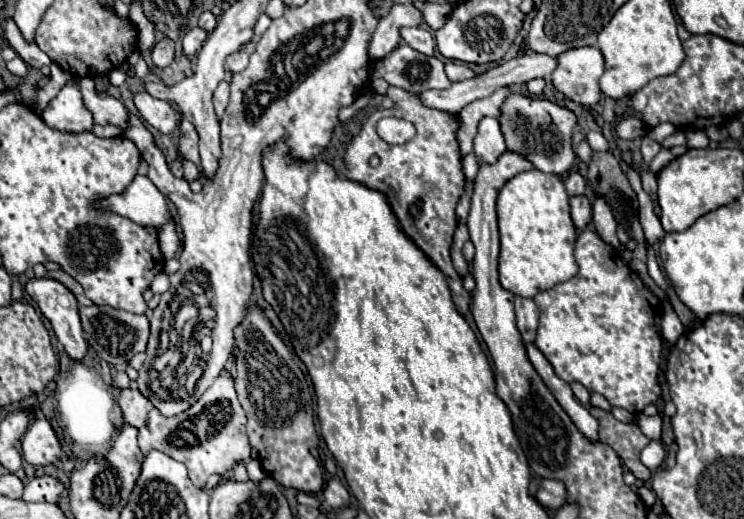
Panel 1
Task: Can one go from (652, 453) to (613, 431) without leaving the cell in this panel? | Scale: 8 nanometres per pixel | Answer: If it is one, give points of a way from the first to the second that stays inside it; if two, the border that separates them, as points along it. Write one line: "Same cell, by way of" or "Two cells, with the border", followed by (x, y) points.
Two cells, with the border (651, 441), (640, 453), (640, 460), (653, 474)

